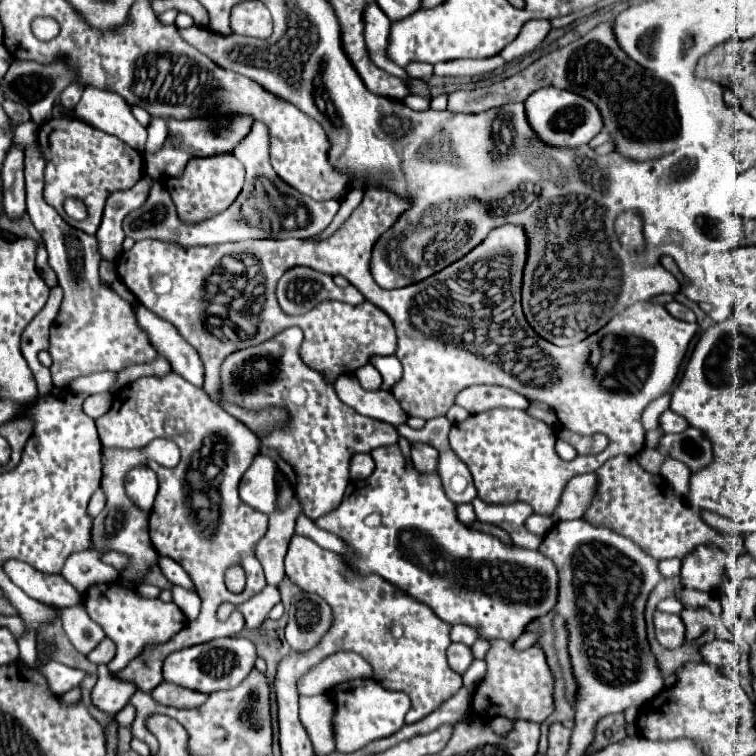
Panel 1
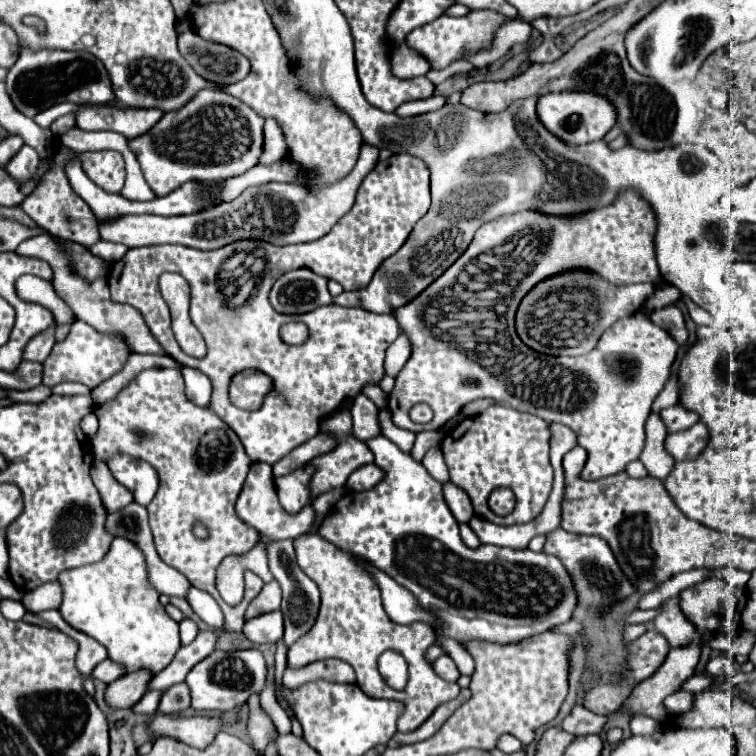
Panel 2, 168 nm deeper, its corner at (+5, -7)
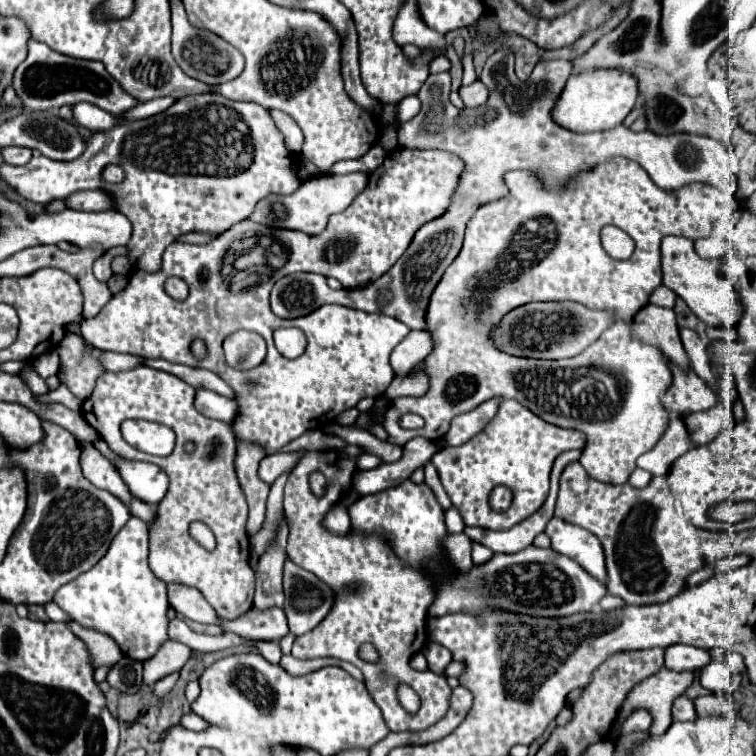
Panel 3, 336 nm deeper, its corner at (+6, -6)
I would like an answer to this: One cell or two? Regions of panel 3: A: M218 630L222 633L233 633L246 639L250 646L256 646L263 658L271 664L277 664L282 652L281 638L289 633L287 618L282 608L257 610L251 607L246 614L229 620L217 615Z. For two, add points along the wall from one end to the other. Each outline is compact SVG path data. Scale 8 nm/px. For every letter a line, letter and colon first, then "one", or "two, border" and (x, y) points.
A: two, border (248, 642), (263, 641), (277, 642)

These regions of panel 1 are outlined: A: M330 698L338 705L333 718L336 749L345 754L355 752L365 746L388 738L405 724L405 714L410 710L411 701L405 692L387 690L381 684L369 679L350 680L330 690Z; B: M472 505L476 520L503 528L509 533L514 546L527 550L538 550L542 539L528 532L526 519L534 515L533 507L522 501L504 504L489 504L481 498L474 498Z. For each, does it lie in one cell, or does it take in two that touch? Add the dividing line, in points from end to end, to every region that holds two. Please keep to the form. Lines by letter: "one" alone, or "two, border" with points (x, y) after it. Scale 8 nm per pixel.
A: one
B: one

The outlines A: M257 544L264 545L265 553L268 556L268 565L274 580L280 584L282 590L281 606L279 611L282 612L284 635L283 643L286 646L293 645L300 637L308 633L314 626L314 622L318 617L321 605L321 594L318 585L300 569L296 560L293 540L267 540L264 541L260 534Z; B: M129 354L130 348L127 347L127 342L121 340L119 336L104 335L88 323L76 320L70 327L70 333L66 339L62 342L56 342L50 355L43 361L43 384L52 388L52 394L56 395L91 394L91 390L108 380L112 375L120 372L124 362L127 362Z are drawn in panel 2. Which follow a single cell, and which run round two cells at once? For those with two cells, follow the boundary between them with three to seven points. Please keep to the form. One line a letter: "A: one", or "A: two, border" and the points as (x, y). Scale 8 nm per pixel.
A: one
B: two, border (51, 387), (59, 382), (74, 381), (86, 384), (91, 389)

